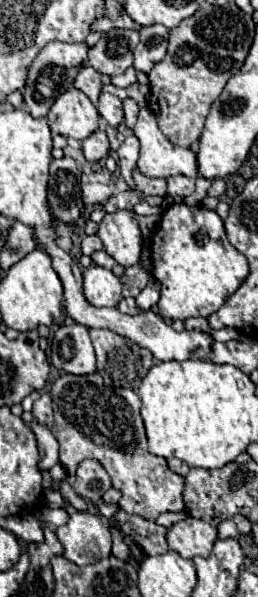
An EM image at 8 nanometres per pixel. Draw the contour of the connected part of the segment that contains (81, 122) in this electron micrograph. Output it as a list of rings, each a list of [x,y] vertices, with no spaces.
[[[75,87],[59,95],[49,111],[51,131],[79,141],[95,133],[99,129],[99,121],[101,117],[97,107]]]

